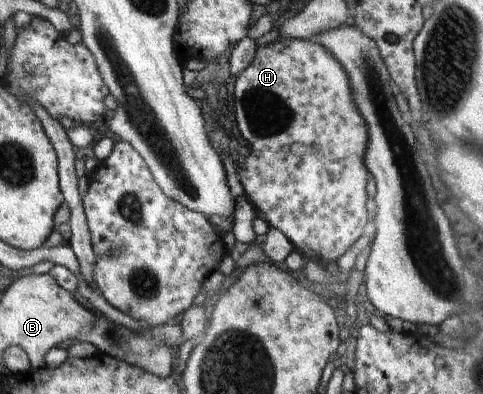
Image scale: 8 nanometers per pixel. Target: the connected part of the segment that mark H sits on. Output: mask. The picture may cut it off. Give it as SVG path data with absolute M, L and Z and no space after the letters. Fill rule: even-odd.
M269 36L264 40L258 42L256 47L255 56L252 62L245 68L242 72L237 74L236 78L236 100L234 100L234 110L236 114L236 120L238 120L238 128L240 128L240 132L242 132L242 136L246 138L248 142L248 147L250 149L250 154L246 158L246 163L244 166L244 170L239 170L239 176L244 188L245 197L249 200L253 206L264 214L264 218L266 218L266 222L270 224L270 227L277 228L290 240L294 249L300 252L307 260L312 260L312 262L317 262L318 264L330 263L338 260L340 256L344 256L350 248L352 248L352 244L356 244L356 240L363 236L364 234L364 226L366 226L366 222L368 222L368 208L366 208L366 202L368 202L368 192L366 192L366 184L368 184L368 180L370 180L370 174L368 174L368 170L366 170L366 166L364 166L364 154L366 154L366 144L368 144L368 128L366 128L366 122L364 122L364 118L360 116L360 112L358 112L358 108L356 108L356 104L354 104L354 100L352 100L352 89L350 88L350 82L348 82L348 76L346 76L346 72L344 72L344 68L340 66L340 62L322 46L322 44L318 44L313 39L296 39L290 37L278 37L275 39L274 36Z

